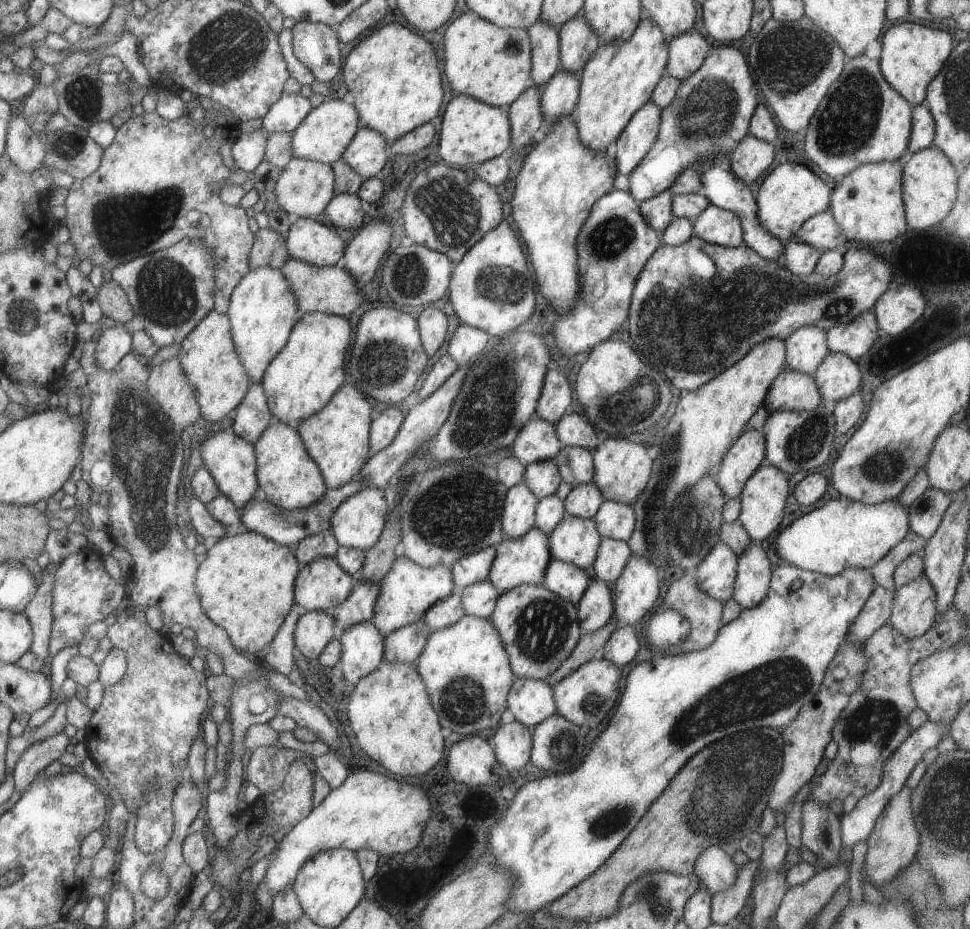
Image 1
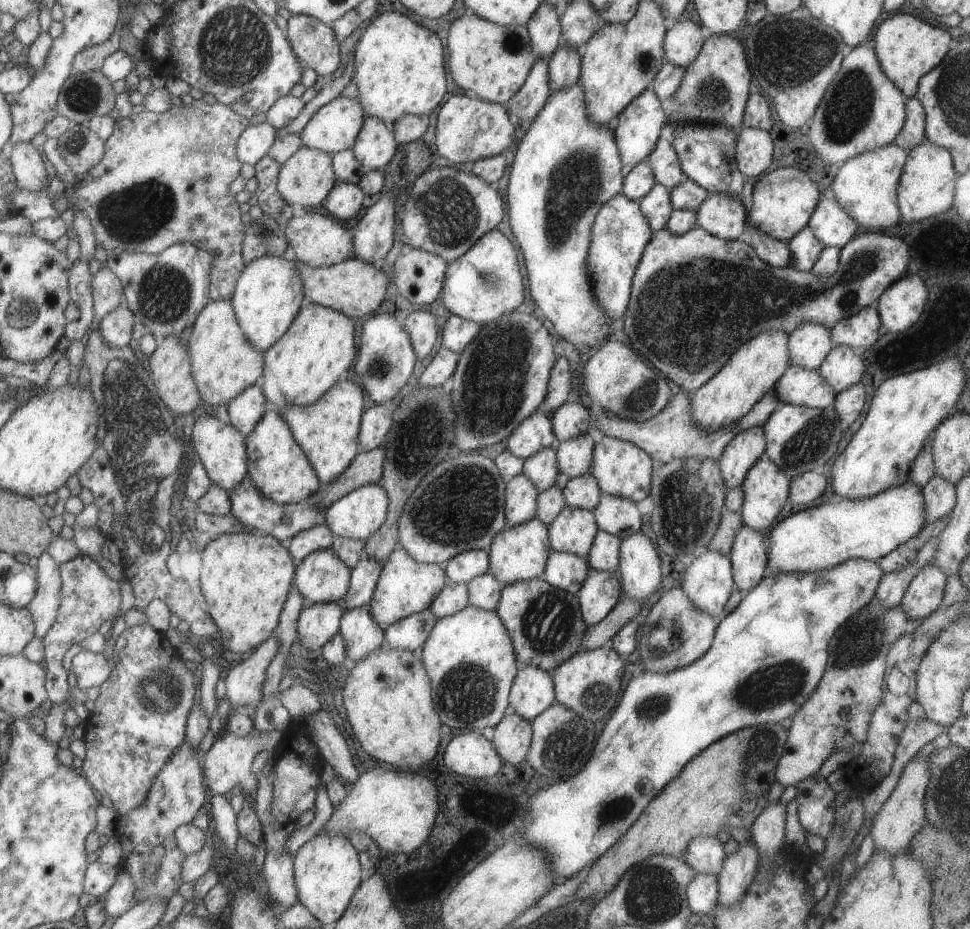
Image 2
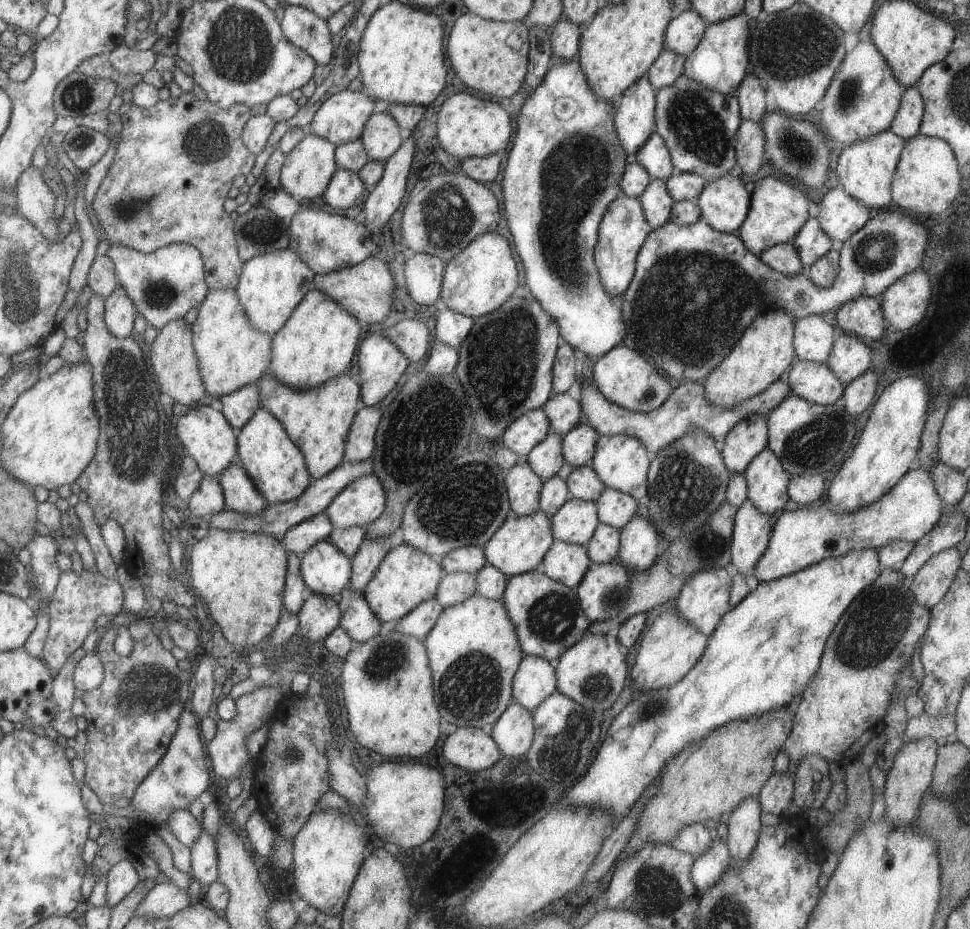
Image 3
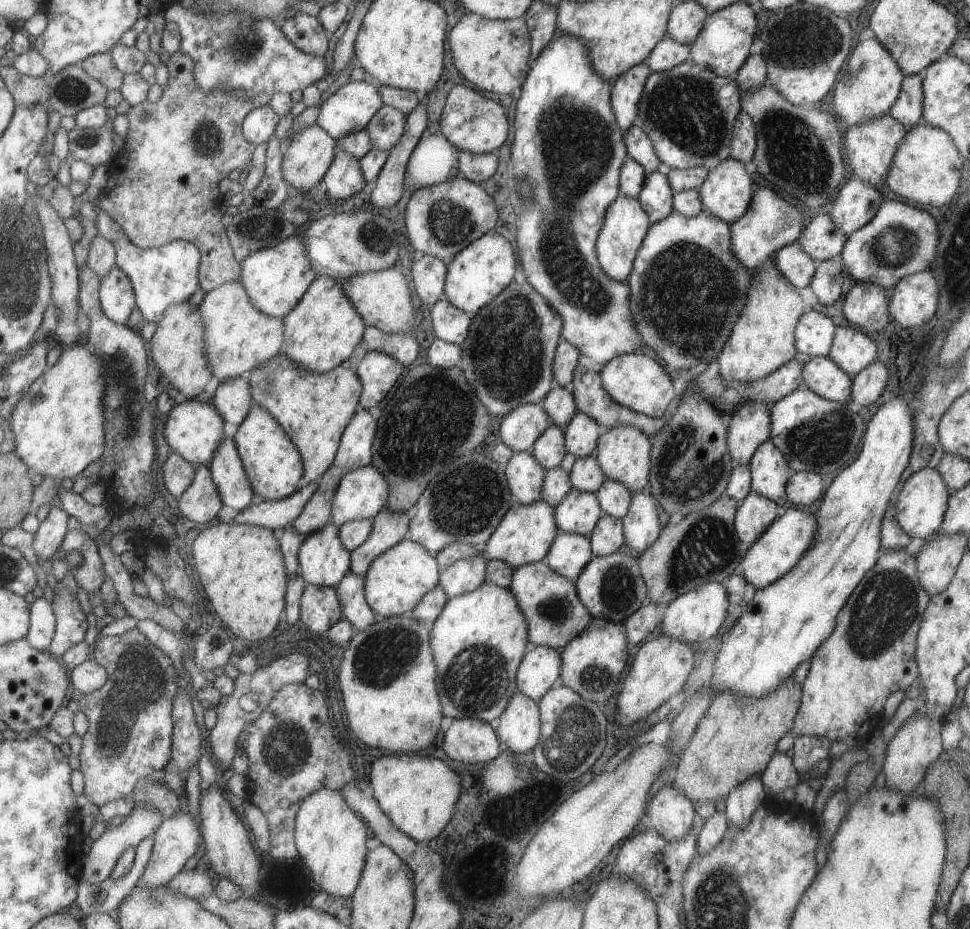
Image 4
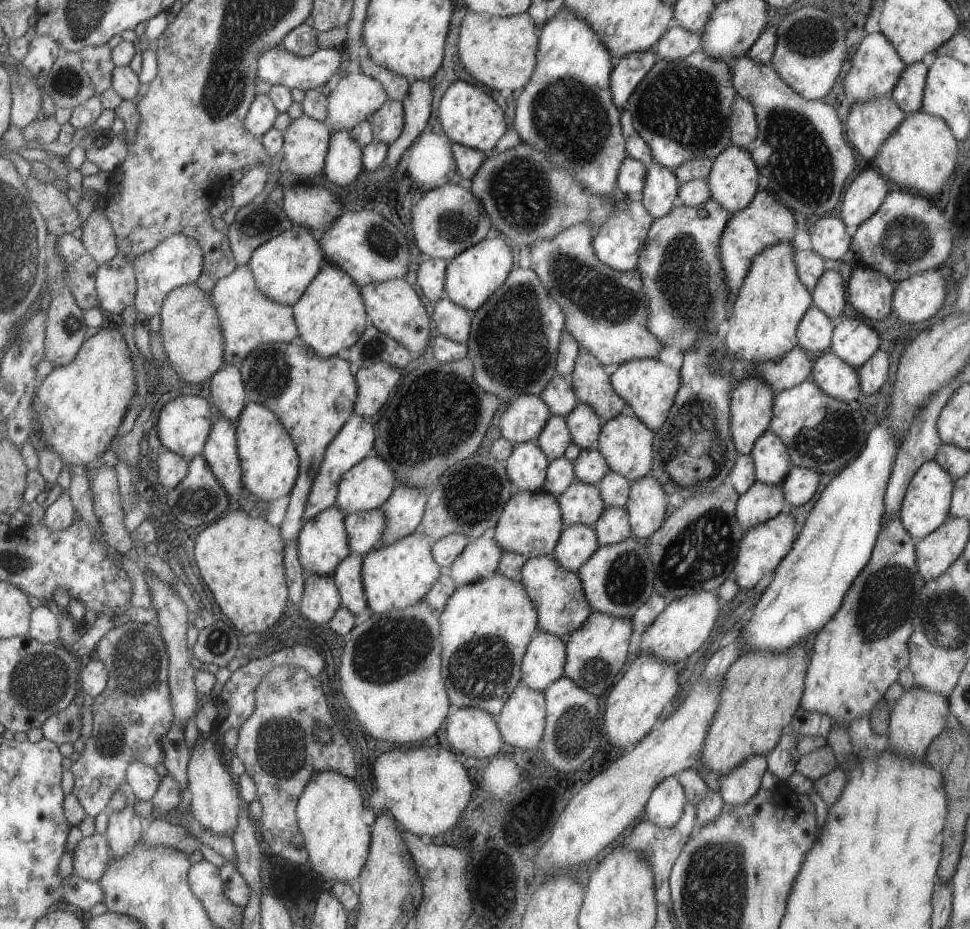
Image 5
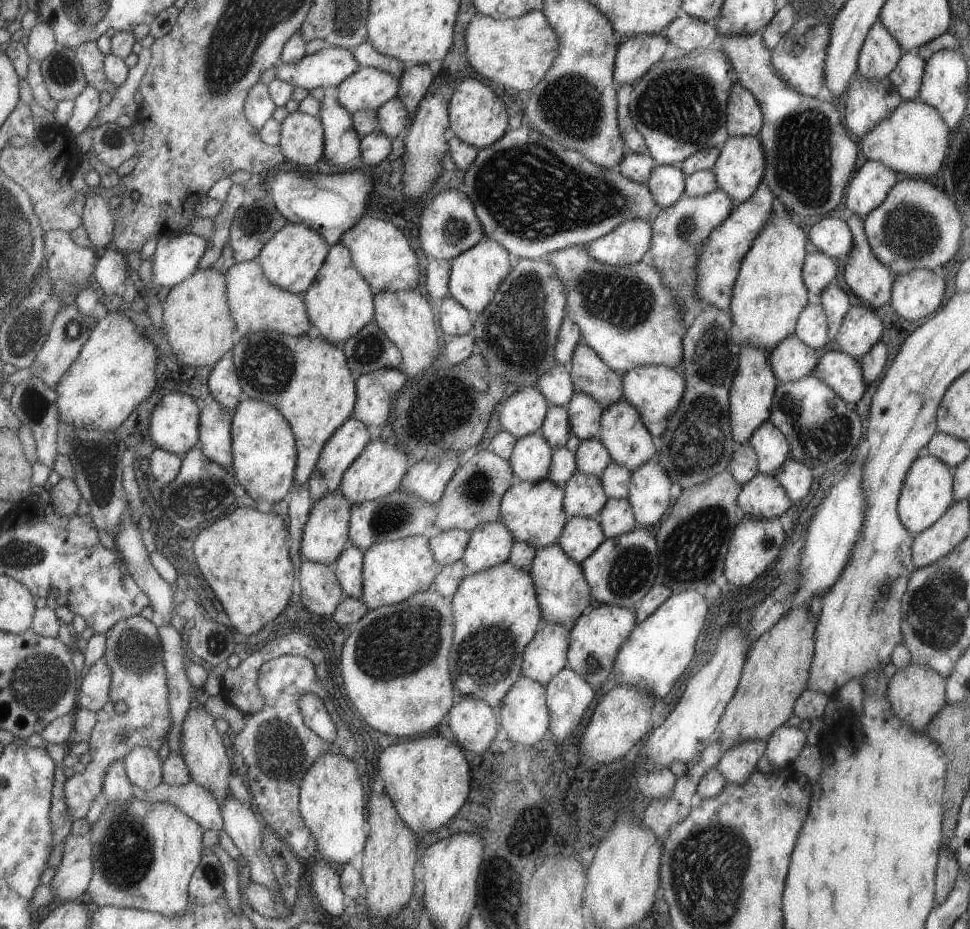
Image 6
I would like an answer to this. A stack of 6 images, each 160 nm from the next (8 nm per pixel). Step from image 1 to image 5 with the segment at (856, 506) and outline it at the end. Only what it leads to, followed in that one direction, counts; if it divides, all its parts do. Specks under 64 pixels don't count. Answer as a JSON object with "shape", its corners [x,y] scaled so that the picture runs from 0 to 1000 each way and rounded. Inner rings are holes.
{"shape":[[[963,494],[947,501],[945,508],[937,518],[925,553],[931,568],[943,582],[960,575],[978,555],[978,537],[981,533],[982,522],[981,512],[973,504],[970,504]],[[803,552],[789,562],[771,568],[761,583],[759,604],[755,611],[755,622],[764,633],[775,634],[789,616],[797,614],[814,592],[818,586],[819,559],[812,553]]]}

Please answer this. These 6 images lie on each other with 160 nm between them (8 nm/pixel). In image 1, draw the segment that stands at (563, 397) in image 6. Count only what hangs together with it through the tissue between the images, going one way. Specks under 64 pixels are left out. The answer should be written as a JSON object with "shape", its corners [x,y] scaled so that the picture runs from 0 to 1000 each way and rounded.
{"shape":[[[581,446],[571,457],[576,476],[588,481],[611,484],[616,477],[615,469],[607,452],[599,446]]]}

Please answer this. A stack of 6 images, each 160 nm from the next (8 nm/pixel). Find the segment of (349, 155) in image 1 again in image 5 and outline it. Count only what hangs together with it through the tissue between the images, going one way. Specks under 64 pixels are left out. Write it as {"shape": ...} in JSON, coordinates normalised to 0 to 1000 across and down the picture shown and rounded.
{"shape":[[[399,107],[379,130],[384,136],[384,146],[389,152],[403,155],[412,144],[416,132],[416,121],[413,109]]]}

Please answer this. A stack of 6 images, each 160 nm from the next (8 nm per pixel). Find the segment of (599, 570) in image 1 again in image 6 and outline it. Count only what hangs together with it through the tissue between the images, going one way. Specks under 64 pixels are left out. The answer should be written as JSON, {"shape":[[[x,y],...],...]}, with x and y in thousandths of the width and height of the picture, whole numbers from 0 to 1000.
{"shape":[[[627,536],[615,552],[614,559],[624,579],[638,577],[657,567],[646,537]]]}

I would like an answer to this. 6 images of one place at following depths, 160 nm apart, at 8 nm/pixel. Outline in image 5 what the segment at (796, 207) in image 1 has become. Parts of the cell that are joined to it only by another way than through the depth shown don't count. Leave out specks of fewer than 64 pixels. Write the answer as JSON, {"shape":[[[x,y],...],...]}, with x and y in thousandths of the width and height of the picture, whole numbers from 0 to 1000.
{"shape":[[[788,205],[780,206],[768,224],[753,230],[749,243],[745,247],[740,263],[745,306],[751,312],[748,323],[752,326],[758,323],[766,298],[770,295],[773,280],[789,266],[801,263],[803,259],[815,259],[819,248],[818,230],[813,228],[811,223],[806,222],[799,215],[795,208],[793,209]]]}

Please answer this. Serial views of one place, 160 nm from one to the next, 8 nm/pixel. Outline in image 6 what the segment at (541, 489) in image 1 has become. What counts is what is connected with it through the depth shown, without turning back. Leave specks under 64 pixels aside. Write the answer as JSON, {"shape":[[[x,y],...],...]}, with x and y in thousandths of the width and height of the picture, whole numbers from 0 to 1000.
{"shape":[[[566,435],[556,465],[570,485],[580,481],[589,468],[585,438]]]}

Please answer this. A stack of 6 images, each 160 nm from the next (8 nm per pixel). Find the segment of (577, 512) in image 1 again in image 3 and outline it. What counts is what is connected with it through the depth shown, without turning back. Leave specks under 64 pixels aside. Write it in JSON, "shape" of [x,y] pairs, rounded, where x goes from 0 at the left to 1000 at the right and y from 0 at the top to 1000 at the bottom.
{"shape":[[[608,499],[591,503],[582,518],[589,536],[602,539],[613,540],[625,524]]]}

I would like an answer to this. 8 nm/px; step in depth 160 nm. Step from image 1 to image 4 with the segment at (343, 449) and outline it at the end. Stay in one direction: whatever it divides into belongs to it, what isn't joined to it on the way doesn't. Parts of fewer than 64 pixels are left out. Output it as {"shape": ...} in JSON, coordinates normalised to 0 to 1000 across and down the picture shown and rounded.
{"shape":[[[288,379],[260,396],[254,403],[254,409],[261,435],[271,438],[288,455],[296,471],[308,485],[311,495],[311,511],[307,517],[308,525],[327,519],[333,508],[343,498],[351,469],[369,438],[373,416],[367,400],[363,400],[356,392],[344,394],[337,400],[321,400],[304,392],[292,379]]]}

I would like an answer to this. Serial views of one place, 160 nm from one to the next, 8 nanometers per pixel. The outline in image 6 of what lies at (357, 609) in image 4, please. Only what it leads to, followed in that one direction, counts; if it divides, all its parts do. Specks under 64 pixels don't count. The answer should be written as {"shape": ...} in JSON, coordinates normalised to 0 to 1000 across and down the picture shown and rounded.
{"shape":[[[360,586],[343,605],[343,612],[355,640],[370,645],[373,640],[374,592]]]}

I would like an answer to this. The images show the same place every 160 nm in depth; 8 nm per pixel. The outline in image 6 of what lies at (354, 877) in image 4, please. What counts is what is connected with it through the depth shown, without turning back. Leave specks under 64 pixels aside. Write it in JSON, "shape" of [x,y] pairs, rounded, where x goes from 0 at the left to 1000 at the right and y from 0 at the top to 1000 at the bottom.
{"shape":[[[334,809],[326,814],[309,840],[307,873],[325,903],[326,917],[329,922],[333,922],[343,932],[351,934],[362,927],[366,919],[372,919],[381,892],[378,883],[374,882],[374,870],[376,870],[376,855],[374,855],[370,833],[364,819],[344,809]]]}

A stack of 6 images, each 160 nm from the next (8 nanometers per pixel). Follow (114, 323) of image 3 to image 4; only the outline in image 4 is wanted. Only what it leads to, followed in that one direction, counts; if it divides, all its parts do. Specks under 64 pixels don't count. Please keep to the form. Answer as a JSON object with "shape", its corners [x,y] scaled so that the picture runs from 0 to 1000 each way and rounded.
{"shape":[[[116,286],[103,301],[102,328],[104,335],[119,349],[129,350],[138,329],[135,305],[121,286]]]}

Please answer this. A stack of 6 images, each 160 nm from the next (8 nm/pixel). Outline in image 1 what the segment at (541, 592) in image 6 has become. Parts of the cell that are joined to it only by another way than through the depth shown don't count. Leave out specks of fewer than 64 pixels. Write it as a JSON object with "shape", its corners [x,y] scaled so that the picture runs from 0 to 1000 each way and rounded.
{"shape":[[[536,629],[527,635],[518,637],[511,646],[510,654],[504,667],[513,680],[519,698],[524,704],[524,714],[531,730],[563,731],[578,717],[589,704],[591,696],[600,684],[594,662],[594,651],[580,646],[561,630]]]}

